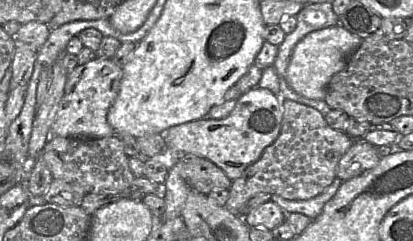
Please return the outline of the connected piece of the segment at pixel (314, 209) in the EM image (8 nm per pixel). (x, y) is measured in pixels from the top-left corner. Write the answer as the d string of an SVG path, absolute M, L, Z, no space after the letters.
M336 177L324 191L308 200L293 201L272 195L270 201L275 202L286 213L301 213L314 220L320 215L326 202L335 195L342 183L343 181Z

